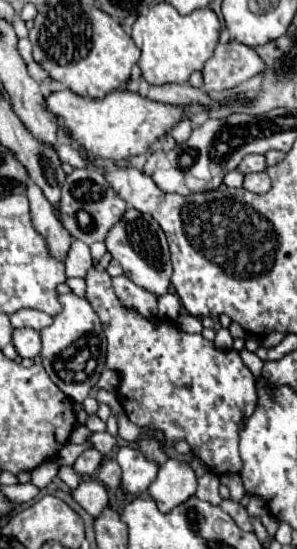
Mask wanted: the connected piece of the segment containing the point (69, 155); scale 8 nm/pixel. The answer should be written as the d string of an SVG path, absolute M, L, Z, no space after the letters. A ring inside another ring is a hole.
M62 144L58 146L58 154L60 154L60 160L74 166L74 168L86 168L88 166L88 160L72 146L72 144Z

